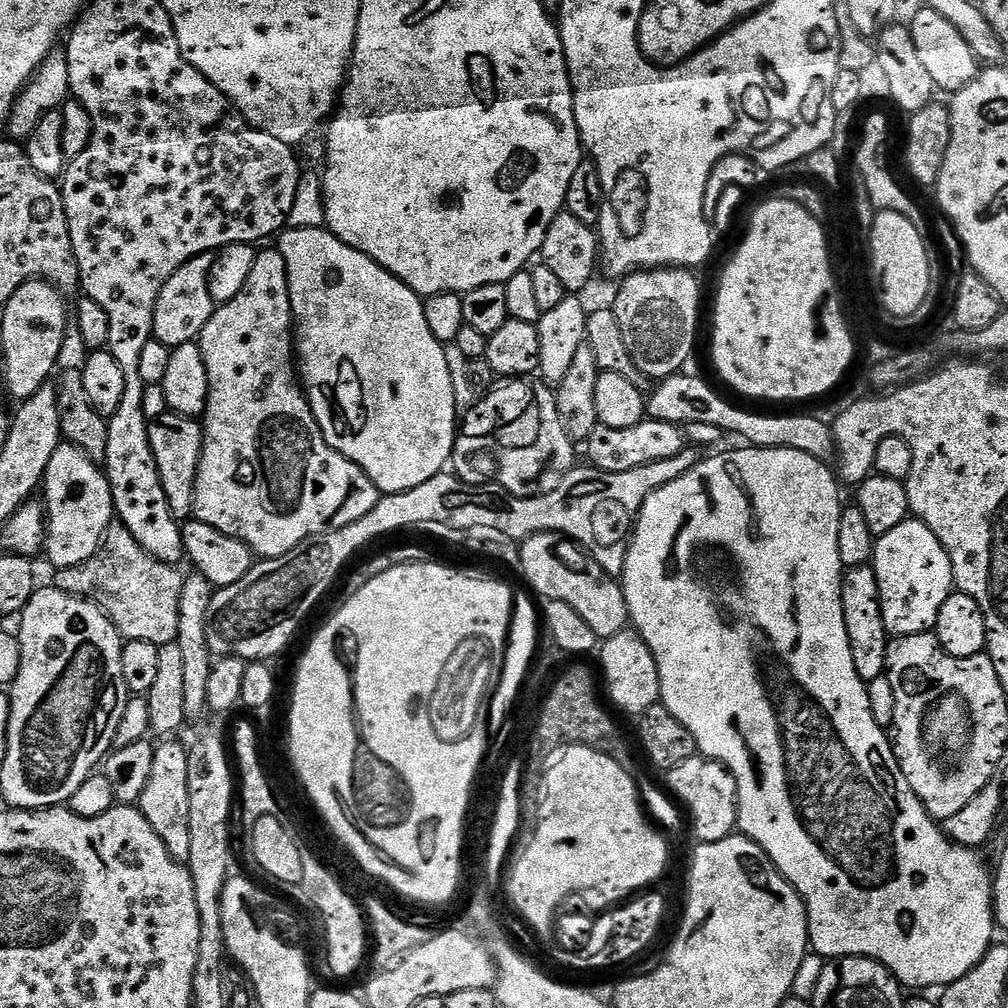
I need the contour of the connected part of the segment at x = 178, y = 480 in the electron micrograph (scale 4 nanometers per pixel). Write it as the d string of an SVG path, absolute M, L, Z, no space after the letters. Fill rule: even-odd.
M169 414L151 421L148 425L150 450L154 450L154 462L158 462L158 478L162 478L162 490L166 490L166 502L170 502L170 514L181 522L194 516L194 488L198 478L200 451L204 445L204 430L199 419Z

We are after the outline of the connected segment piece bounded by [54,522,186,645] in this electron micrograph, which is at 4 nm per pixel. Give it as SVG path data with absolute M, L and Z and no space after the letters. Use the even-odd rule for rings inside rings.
M114 522L104 535L102 550L85 564L59 569L54 584L66 594L82 596L98 605L112 619L112 625L125 641L162 645L173 643L178 634L178 610L186 579L180 570L148 556L146 550L134 542L134 534L130 534L124 524Z

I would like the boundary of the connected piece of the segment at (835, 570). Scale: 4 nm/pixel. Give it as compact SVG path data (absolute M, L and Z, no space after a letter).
M740 447L744 448L738 449L737 452L724 452L721 456L712 456L709 460L701 459L686 474L682 474L682 478L662 486L657 492L652 492L646 498L640 515L636 517L634 531L630 537L630 543L627 545L626 555L622 560L622 569L624 568L622 583L624 585L624 597L628 603L628 614L635 631L639 632L641 638L646 642L646 646L650 646L650 650L656 659L658 674L660 675L661 701L664 707L670 710L670 714L674 714L674 718L678 718L678 722L682 722L682 726L686 726L686 730L690 730L690 734L694 734L697 749L705 757L724 764L734 774L738 786L736 822L739 831L750 837L758 846L762 846L762 850L771 858L773 866L786 877L789 884L795 888L796 893L804 900L804 908L808 912L808 939L811 951L815 955L825 958L861 956L862 958L877 960L879 964L886 966L886 970L890 970L892 977L901 986L905 989L912 988L908 990L928 990L924 988L932 988L935 984L947 986L958 982L958 978L970 974L970 970L974 970L974 966L978 966L978 962L982 962L982 958L988 953L989 948L993 947L994 939L992 940L992 935L998 932L998 925L992 911L992 881L994 876L990 868L984 865L983 858L979 856L981 853L977 849L954 843L945 834L943 827L933 820L932 815L924 809L924 804L916 797L914 790L910 790L910 782L906 782L906 774L902 774L902 770L898 766L898 758L892 749L889 733L880 728L878 722L874 722L874 714L870 714L868 685L862 678L858 678L858 670L854 670L854 654L850 654L850 634L846 634L846 618L842 614L842 586L844 585L846 569L842 558L838 558L838 522L842 511L842 503L840 504L841 485L838 483L833 469L831 472L825 461L810 458L810 454L802 454L798 450L790 450L789 448Z

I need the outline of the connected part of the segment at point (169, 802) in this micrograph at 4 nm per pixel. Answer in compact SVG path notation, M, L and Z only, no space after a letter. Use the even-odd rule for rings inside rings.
M168 738L157 743L150 778L146 782L146 788L142 791L138 801L140 813L146 818L146 822L150 822L150 826L154 826L154 834L158 834L158 838L162 838L166 850L170 850L172 857L181 862L187 862L190 858L190 789L187 786L188 751L189 749L185 745L180 745L176 738Z

